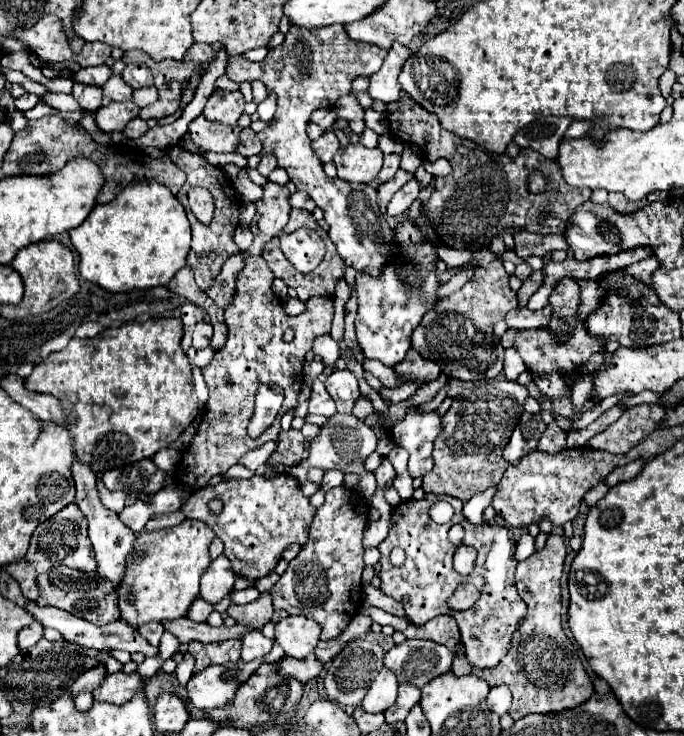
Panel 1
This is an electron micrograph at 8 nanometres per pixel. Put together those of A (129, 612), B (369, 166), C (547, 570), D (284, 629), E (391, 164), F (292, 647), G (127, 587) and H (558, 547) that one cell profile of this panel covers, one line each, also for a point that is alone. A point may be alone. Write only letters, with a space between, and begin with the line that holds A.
A G
B
C H
D F
E

